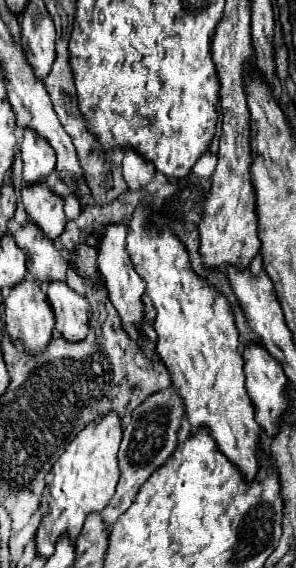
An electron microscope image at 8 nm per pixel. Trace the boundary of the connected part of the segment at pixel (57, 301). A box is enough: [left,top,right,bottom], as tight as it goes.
[48,283,90,341]

